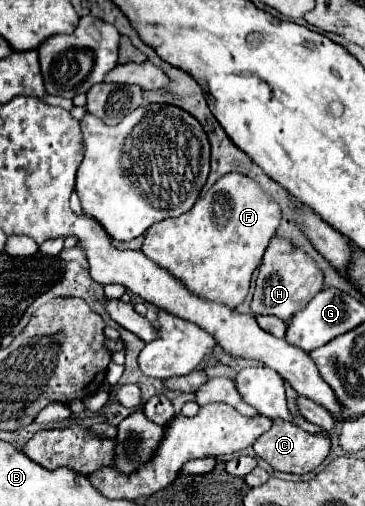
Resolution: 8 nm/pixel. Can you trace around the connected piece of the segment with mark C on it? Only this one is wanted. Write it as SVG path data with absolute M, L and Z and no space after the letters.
M273 419L273 427L253 443L255 453L263 461L267 461L275 471L297 473L297 475L311 473L317 465L321 465L323 459L329 455L329 447L331 447L329 437L311 435L311 433L303 431L301 427L297 427L295 423L285 421L285 419Z

